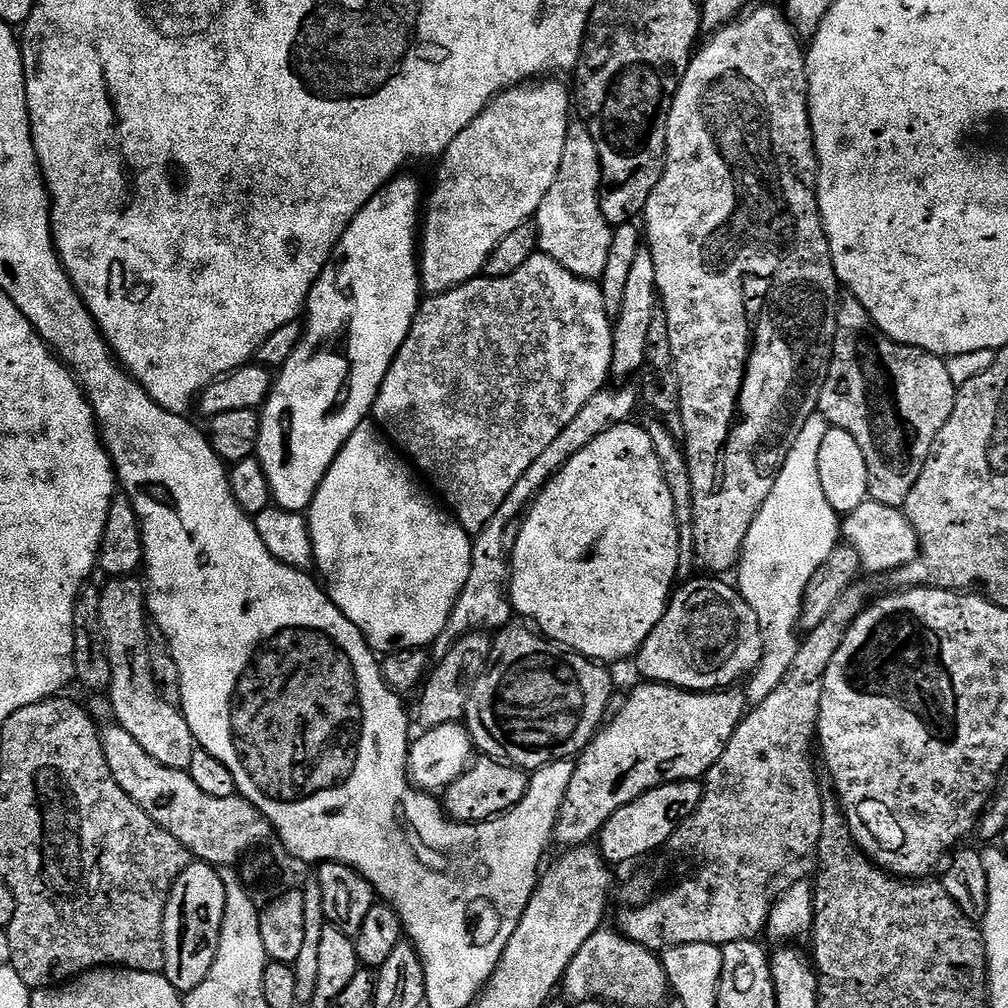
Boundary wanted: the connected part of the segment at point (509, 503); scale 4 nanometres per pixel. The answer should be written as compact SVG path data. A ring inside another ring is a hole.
M605 386L598 394L594 394L594 398L590 398L590 402L586 402L586 406L582 406L582 410L574 414L574 422L570 422L570 426L566 426L566 430L562 430L562 434L558 434L558 438L554 438L554 442L550 442L546 451L533 462L530 470L526 470L526 474L518 478L514 490L510 490L498 514L494 514L490 522L486 522L483 530L475 533L472 540L470 578L466 578L466 586L462 586L462 594L458 594L454 602L454 610L442 634L435 642L434 651L437 657L445 656L457 640L470 632L499 630L513 623L514 609L512 600L508 597L510 557L512 547L516 544L516 536L520 533L524 514L531 508L536 495L559 474L562 466L570 462L570 458L574 458L574 454L578 454L578 450L586 450L586 446L590 446L590 442L594 442L598 434L606 434L606 430L610 430L616 424L629 423L635 417L632 415L636 412L638 392L637 389L635 392L634 389L628 387L632 386Z

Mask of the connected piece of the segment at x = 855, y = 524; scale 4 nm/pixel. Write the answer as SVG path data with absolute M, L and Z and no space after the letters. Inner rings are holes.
M867 499L858 510L847 513L842 520L842 536L846 543L856 551L860 567L867 572L885 572L891 574L897 568L906 566L920 554L920 543L914 526L899 508L882 506L882 502Z

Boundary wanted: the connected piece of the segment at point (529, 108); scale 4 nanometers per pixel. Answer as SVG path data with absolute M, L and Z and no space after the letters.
M544 78L539 82L525 82L519 86L507 88L505 92L501 92L499 96L489 102L486 110L482 110L482 114L478 118L474 118L474 122L470 122L470 126L466 126L466 130L462 130L462 134L458 134L458 138L454 138L454 142L450 142L444 155L439 157L440 169L436 172L436 185L433 186L432 193L429 196L427 193L426 196L426 207L422 212L422 239L418 244L420 286L429 297L440 296L443 292L457 288L459 284L477 279L484 272L488 256L502 242L502 238L506 238L506 234L514 234L514 230L529 223L535 217L538 206L542 206L542 198L546 198L546 190L550 190L550 186L554 186L554 178L558 178L558 166L562 166L562 150L566 147L566 134L570 123L568 111L571 108L573 111L574 108L570 88L568 92L567 86L560 80L563 79Z

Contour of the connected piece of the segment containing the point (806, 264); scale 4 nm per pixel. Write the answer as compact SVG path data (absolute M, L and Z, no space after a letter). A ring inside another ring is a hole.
M768 4L761 8L753 7L747 14L709 35L688 61L688 69L676 97L672 99L668 115L668 159L664 161L664 173L654 194L650 194L650 202L646 202L642 217L643 223L648 223L646 247L654 258L658 300L670 326L670 346L674 350L680 383L680 417L684 427L682 447L688 460L694 498L696 563L708 574L724 574L720 572L728 572L731 568L733 571L739 565L746 534L750 534L750 526L754 526L754 518L762 510L766 498L770 498L770 490L774 490L774 482L778 482L778 474L786 462L786 454L790 454L790 446L794 446L794 438L802 434L806 418L820 407L822 386L832 361L836 311L842 295L842 285L832 265L830 246L820 217L820 204L816 201L818 165L808 113L806 52L791 19L781 9L780 12Z

